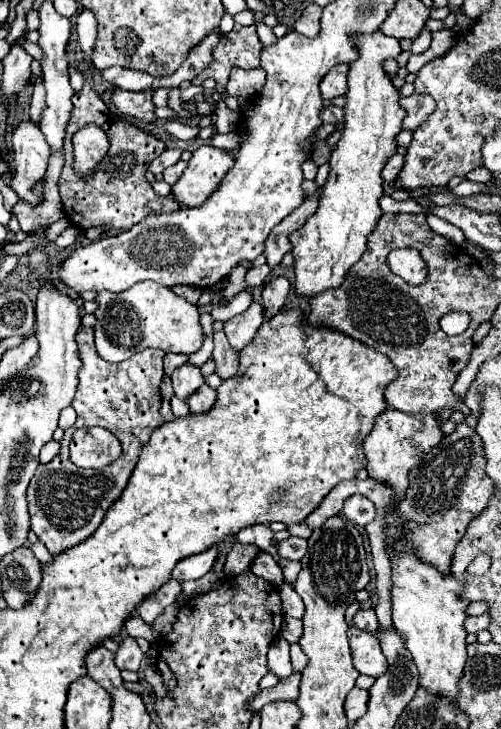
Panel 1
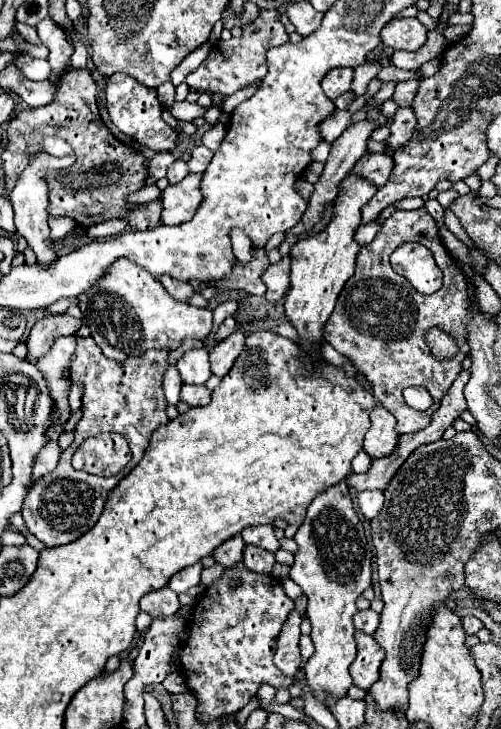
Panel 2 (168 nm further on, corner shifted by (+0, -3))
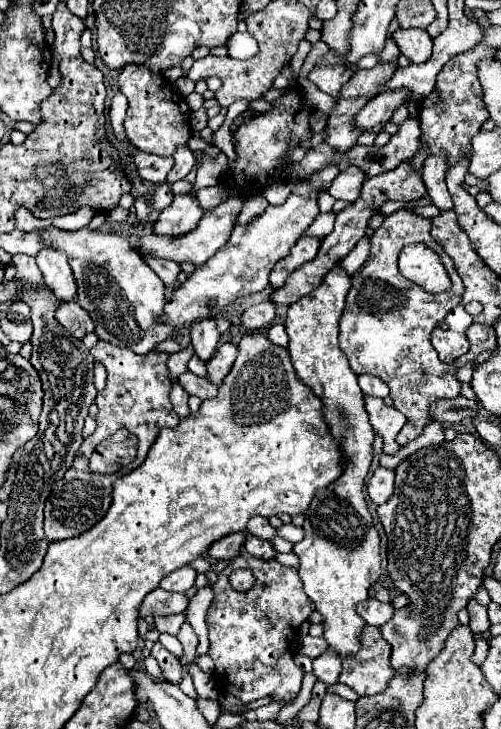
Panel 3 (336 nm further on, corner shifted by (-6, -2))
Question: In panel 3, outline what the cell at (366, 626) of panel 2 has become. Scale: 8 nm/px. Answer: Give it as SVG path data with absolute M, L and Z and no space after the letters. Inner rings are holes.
M369 597L369 599L365 599L363 603L357 605L357 613L365 619L367 625L381 627L383 623L387 623L393 617L393 605Z

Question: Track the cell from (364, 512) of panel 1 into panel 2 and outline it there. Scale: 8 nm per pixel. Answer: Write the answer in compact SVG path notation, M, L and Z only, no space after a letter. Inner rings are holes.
M359 492L357 506L367 520L373 520L383 508L383 492Z

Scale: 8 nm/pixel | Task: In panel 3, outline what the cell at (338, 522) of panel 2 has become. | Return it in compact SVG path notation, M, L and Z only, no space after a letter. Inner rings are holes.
M335 265L317 289L289 307L285 319L295 373L299 381L311 387L311 391L321 399L323 421L329 425L329 433L337 439L341 449L341 477L315 495L305 511L305 537L293 547L293 553L299 557L299 577L303 581L303 589L325 619L323 637L327 639L329 649L337 651L341 657L361 647L357 643L357 635L361 635L365 621L357 615L355 607L369 597L369 587L381 575L379 533L373 527L373 517L363 495L365 477L373 461L375 431L363 407L363 393L357 385L357 375L351 371L349 361L337 343L339 319L349 287L349 275Z

